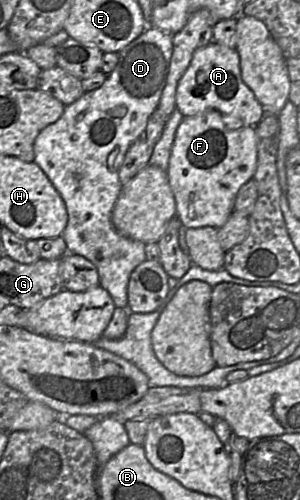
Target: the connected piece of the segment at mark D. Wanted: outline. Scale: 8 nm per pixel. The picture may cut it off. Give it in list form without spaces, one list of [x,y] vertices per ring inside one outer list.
[[[147,27],[118,53],[119,61],[103,85],[85,92],[78,100],[65,106],[62,116],[45,127],[33,145],[34,163],[47,175],[66,205],[68,222],[61,237],[67,244],[67,253],[84,256],[96,266],[100,286],[111,295],[117,308],[127,308],[129,277],[139,264],[146,261],[145,244],[121,235],[112,224],[112,211],[123,186],[119,180],[119,171],[129,147],[144,137],[148,120],[158,107],[173,51],[171,37],[157,28]]]

